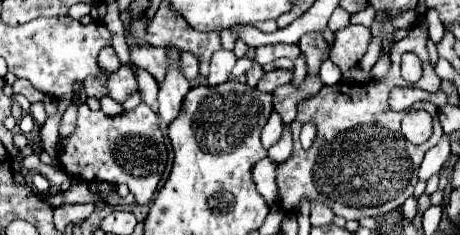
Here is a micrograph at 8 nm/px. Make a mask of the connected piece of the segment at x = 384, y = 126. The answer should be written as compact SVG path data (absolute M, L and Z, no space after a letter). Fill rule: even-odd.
M426 19L420 25L414 25L410 35L392 45L390 53L390 71L382 81L370 81L366 85L340 81L336 85L324 85L316 97L300 103L298 115L292 121L294 151L276 167L276 183L280 205L286 213L296 213L302 199L318 201L328 205L334 215L344 219L362 219L362 217L382 217L392 209L398 209L408 197L412 197L414 185L418 181L418 167L424 159L424 153L432 149L442 137L442 125L438 121L438 109L432 103L416 103L412 109L424 109L434 117L434 133L424 145L412 145L404 139L400 131L400 121L408 111L394 113L388 107L388 93L396 85L410 85L400 75L400 59L404 53L412 51L422 61L422 77L414 87L424 91L438 91L440 77L432 71L426 51ZM312 123L318 129L318 135L310 149L300 145L302 125Z

